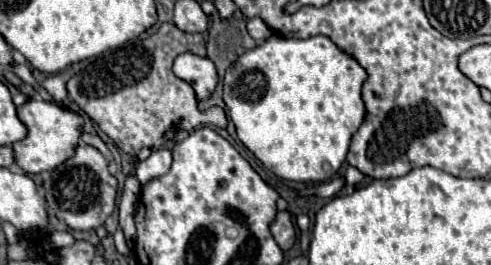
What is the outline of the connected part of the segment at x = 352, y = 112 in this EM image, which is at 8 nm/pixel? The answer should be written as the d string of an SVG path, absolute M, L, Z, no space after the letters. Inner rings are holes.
M270 36L266 42L242 54L224 78L224 104L236 126L238 140L276 176L294 182L328 182L336 176L346 160L352 134L364 120L364 104L360 88L366 70L348 54L344 54L326 36L306 40Z

